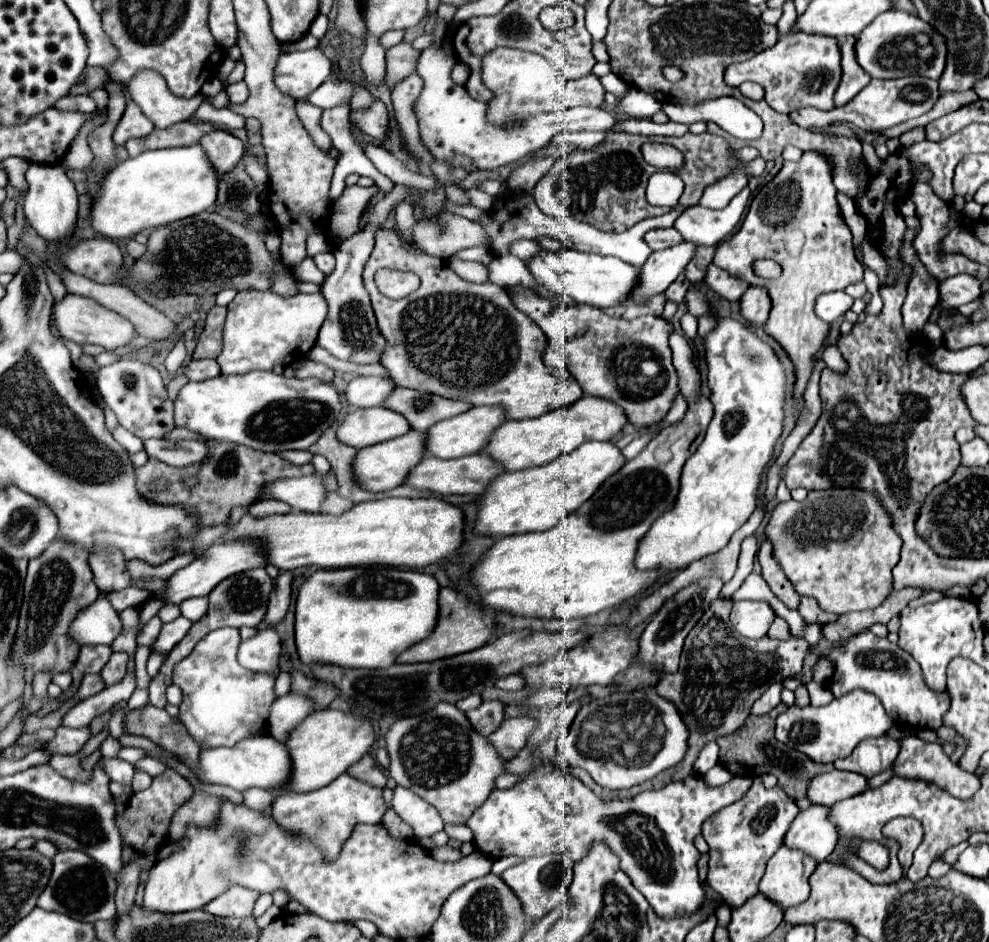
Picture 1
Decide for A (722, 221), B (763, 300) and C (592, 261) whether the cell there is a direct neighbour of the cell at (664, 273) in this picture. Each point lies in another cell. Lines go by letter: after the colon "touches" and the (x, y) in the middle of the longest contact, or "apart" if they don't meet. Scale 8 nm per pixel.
A: touches (690, 241)
B: apart
C: touches (639, 284)

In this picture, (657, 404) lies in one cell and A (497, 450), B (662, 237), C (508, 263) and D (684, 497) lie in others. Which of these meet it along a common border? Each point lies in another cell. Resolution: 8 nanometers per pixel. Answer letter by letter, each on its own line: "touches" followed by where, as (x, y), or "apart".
A: touches (610, 400)
B: apart
C: touches (522, 286)
D: apart

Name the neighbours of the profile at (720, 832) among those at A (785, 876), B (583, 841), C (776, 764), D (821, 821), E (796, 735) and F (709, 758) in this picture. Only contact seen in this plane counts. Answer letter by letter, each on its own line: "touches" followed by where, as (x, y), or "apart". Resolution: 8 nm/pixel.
A: touches (766, 867)
B: touches (726, 807)
C: touches (785, 792)
D: touches (789, 827)
E: apart
F: apart

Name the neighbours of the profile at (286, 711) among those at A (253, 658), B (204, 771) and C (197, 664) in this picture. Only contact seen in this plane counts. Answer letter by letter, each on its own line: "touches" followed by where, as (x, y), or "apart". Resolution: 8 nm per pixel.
A: apart
B: touches (277, 739)
C: touches (269, 712)

